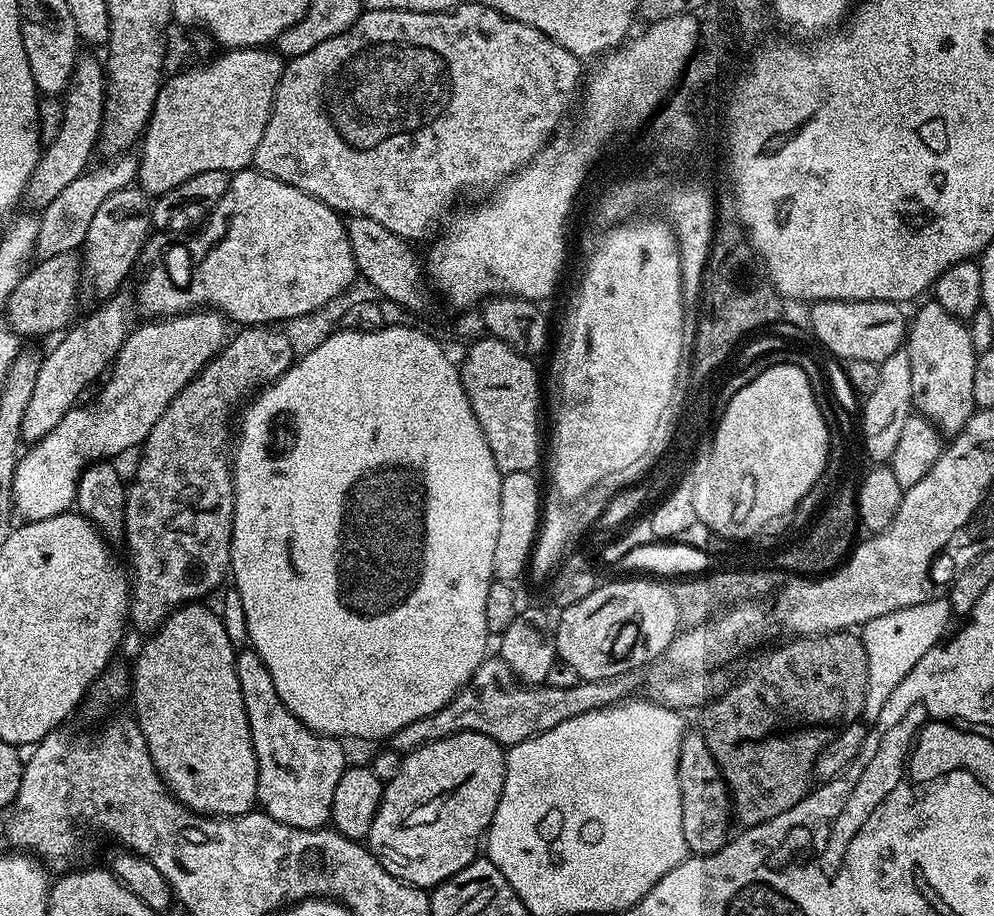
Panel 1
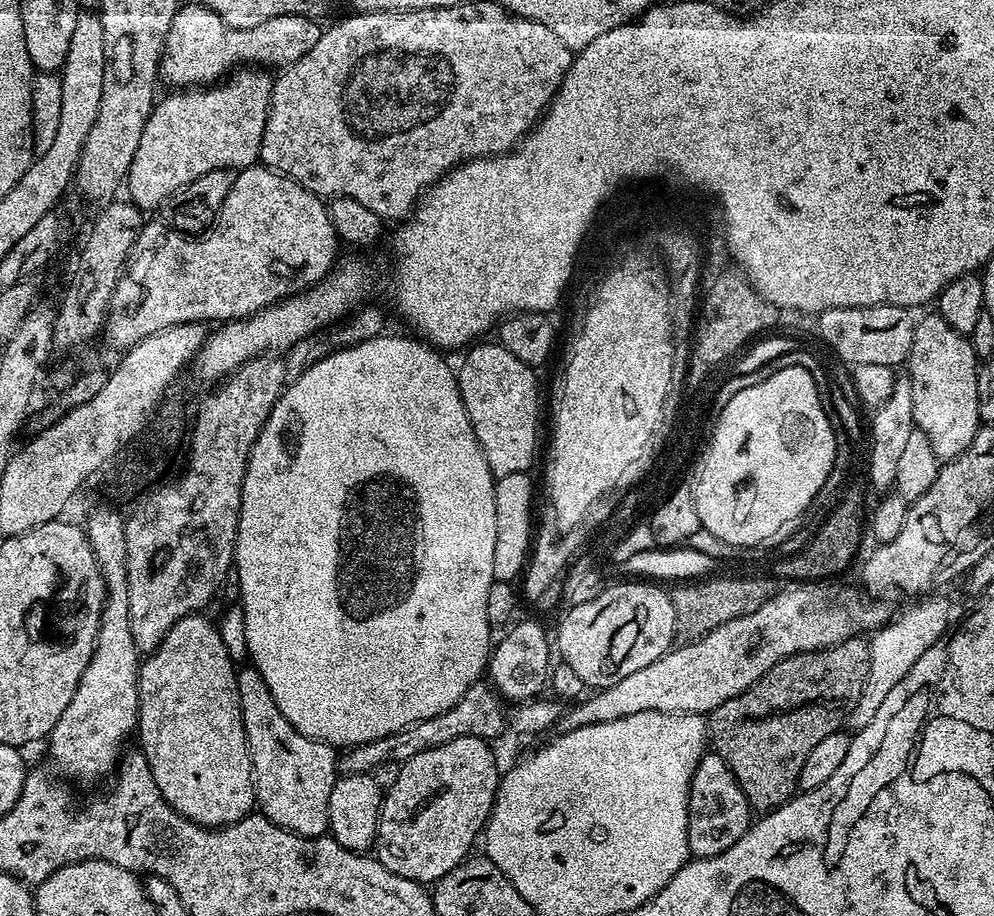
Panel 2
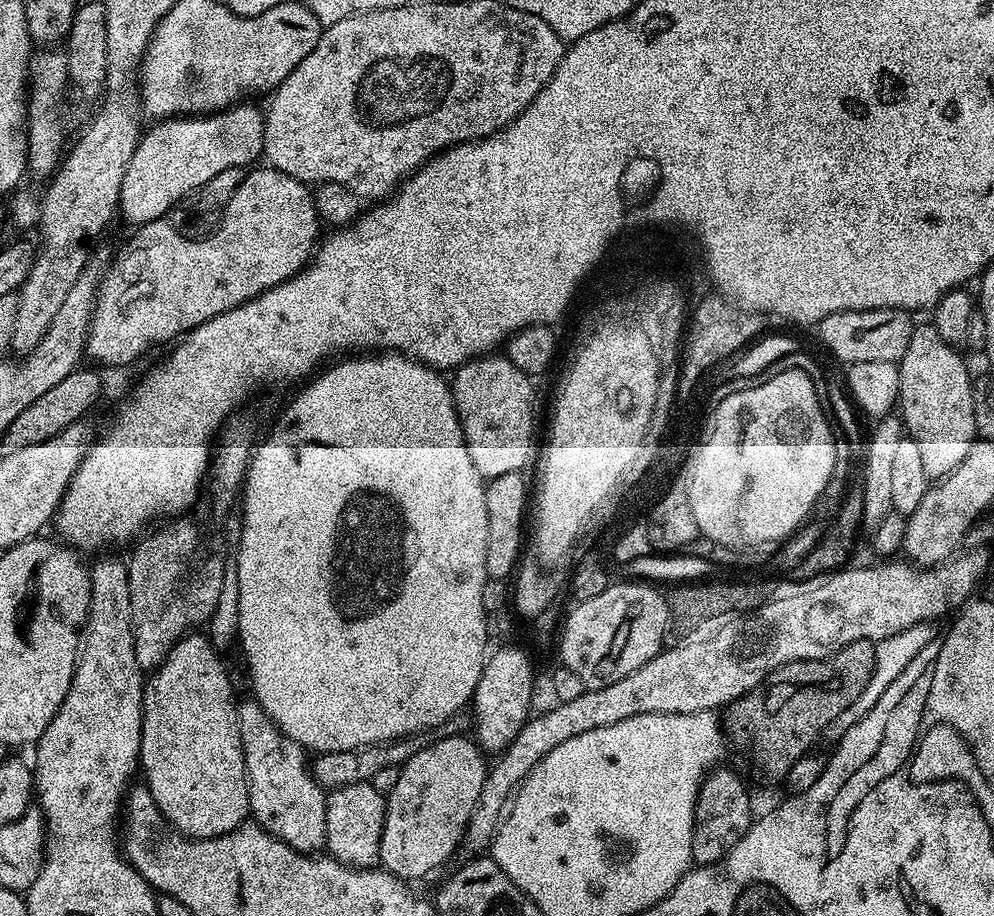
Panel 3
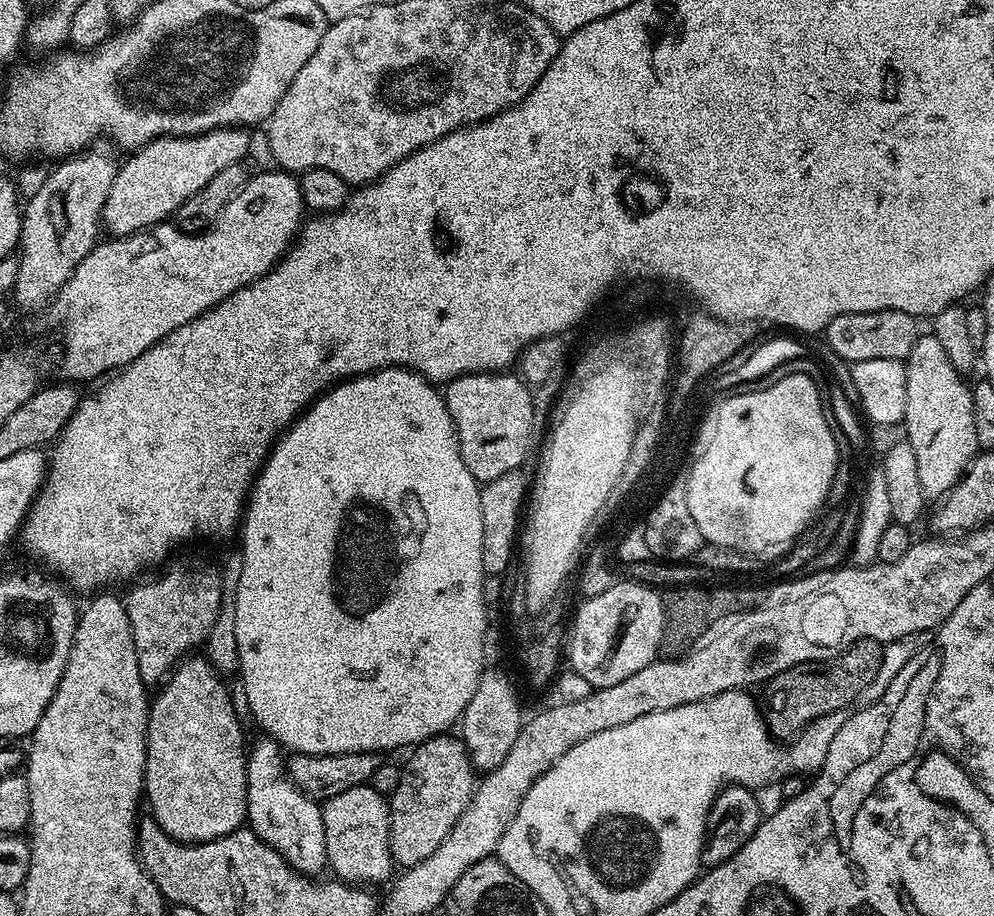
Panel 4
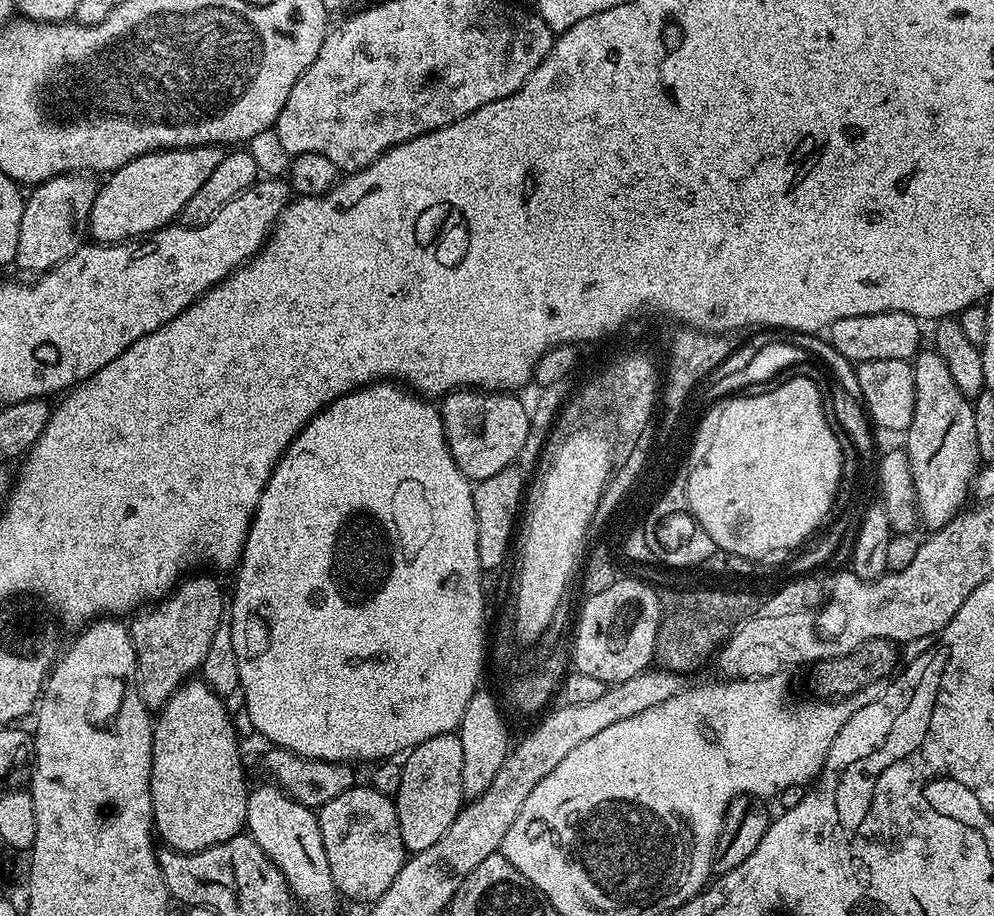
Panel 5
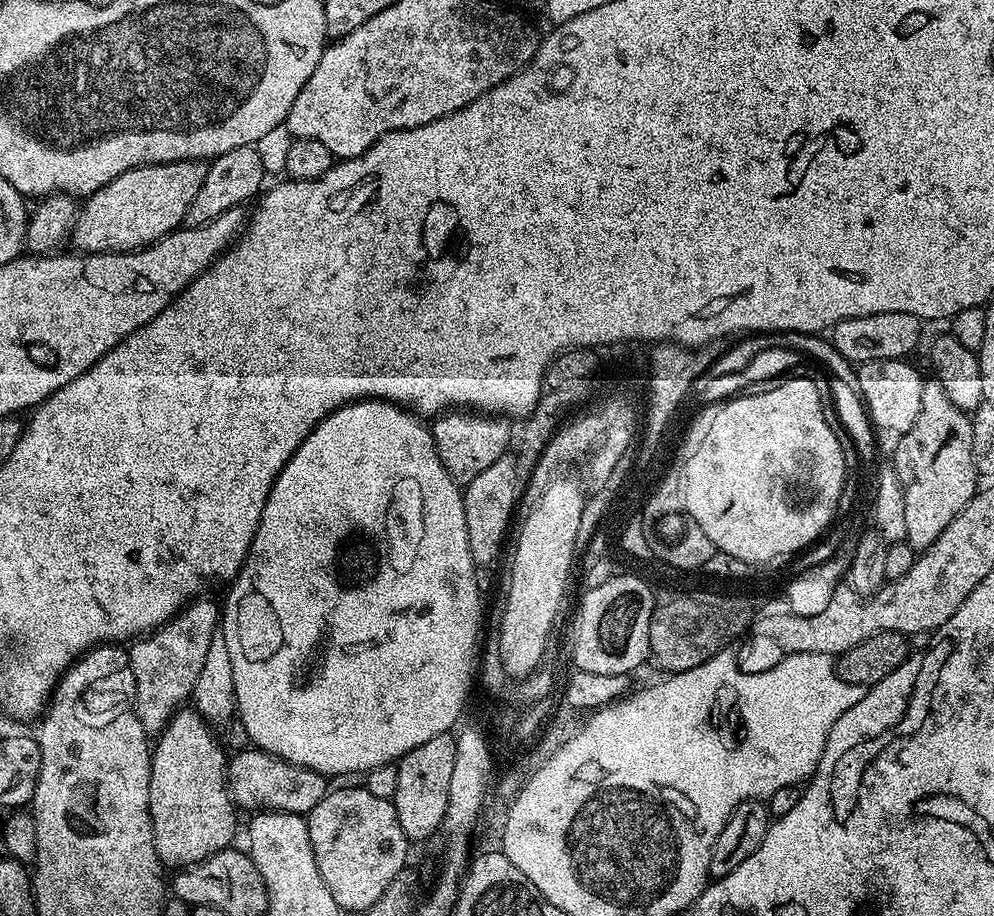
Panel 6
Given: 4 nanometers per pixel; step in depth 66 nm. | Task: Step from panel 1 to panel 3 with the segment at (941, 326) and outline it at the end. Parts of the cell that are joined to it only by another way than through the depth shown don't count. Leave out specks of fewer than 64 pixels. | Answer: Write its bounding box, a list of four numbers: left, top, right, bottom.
[898,323,977,478]

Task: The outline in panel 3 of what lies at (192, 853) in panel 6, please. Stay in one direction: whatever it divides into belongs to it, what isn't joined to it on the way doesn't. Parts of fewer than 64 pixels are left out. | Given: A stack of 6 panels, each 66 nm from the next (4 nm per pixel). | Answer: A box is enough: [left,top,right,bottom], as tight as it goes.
[138,634,250,840]

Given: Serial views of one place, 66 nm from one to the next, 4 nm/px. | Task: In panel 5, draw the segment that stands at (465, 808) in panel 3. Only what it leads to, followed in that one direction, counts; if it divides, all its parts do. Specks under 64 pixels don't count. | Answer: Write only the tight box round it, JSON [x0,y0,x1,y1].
[395,732,460,849]

